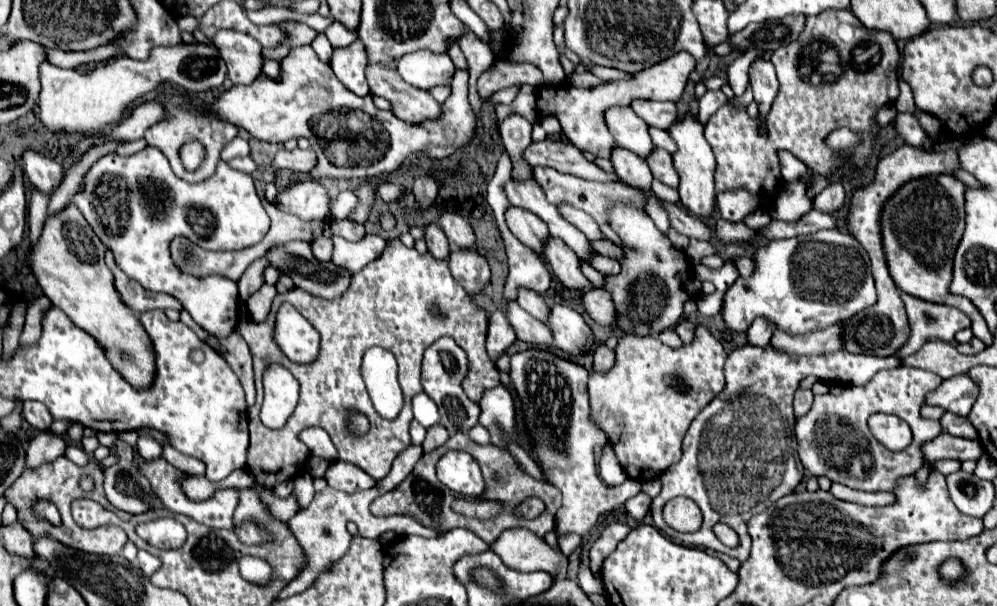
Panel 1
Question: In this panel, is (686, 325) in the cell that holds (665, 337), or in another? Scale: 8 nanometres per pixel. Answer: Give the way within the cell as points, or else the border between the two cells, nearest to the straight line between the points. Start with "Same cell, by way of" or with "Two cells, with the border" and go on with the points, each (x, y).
Two cells, with the border (673, 329), (676, 331), (676, 334), (678, 334), (678, 336), (680, 336), (680, 338), (682, 339), (683, 345)

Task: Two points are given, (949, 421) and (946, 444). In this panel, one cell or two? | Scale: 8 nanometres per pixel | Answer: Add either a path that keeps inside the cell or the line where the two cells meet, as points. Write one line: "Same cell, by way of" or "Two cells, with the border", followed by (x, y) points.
Two cells, with the border (943, 433), (948, 433), (952, 436), (964, 437), (967, 439), (978, 439)

